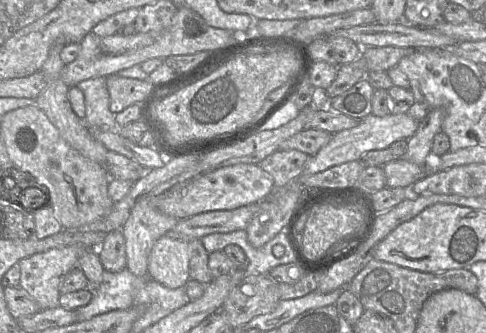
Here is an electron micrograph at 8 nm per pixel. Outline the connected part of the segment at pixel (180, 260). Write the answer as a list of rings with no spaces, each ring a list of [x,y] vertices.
[[[160,237],[150,252],[147,276],[168,288],[185,287],[190,279],[187,240]]]

